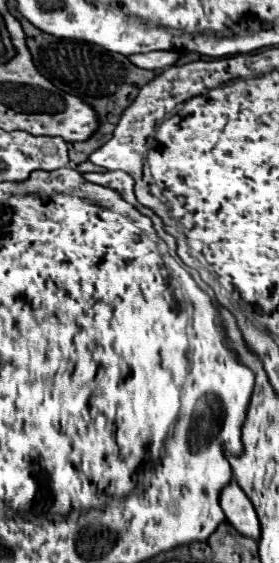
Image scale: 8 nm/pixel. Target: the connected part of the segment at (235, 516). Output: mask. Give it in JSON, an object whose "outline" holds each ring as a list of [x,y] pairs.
{"outline":[[[235,480],[221,490],[219,504],[231,526],[235,526],[243,536],[249,536],[259,542],[259,520],[255,508],[247,494],[239,488],[239,484],[235,484]]]}

